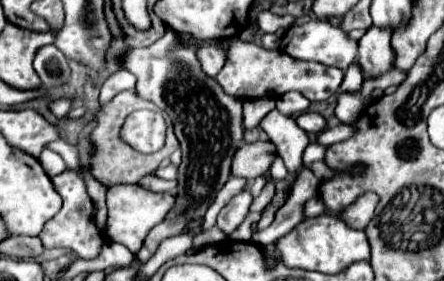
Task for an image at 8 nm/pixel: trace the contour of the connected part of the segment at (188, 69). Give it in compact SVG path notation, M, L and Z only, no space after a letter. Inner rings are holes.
M166 27L166 35L154 45L129 48L121 56L122 65L138 77L136 95L156 103L160 109L166 109L182 149L182 163L178 167L178 187L174 193L176 203L170 209L170 215L166 215L166 219L158 223L144 239L144 245L138 251L138 259L142 263L146 263L156 253L158 245L166 237L180 235L194 219L204 219L206 209L212 205L218 191L230 179L232 155L242 145L242 101L226 95L216 83L216 79L208 77L216 77L218 71L224 67L224 51L218 47L202 47L198 49L198 59L196 55L188 53L190 47L186 47L178 39L178 33Z

